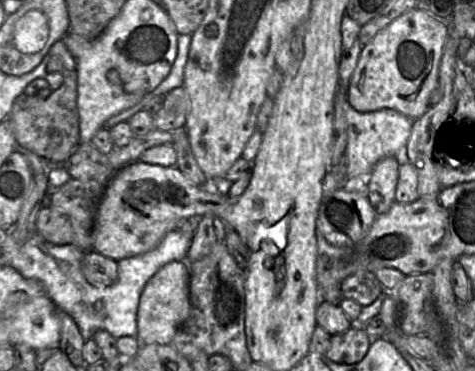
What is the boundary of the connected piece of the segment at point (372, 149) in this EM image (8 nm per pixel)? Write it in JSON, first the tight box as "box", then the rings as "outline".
{"box":[344,102,413,179],"outline":[[[346,102],[345,114],[348,140],[344,158],[348,179],[367,178],[378,161],[388,156],[396,156],[408,143],[413,120],[396,110],[385,108],[371,112],[358,112],[349,102]]]}

